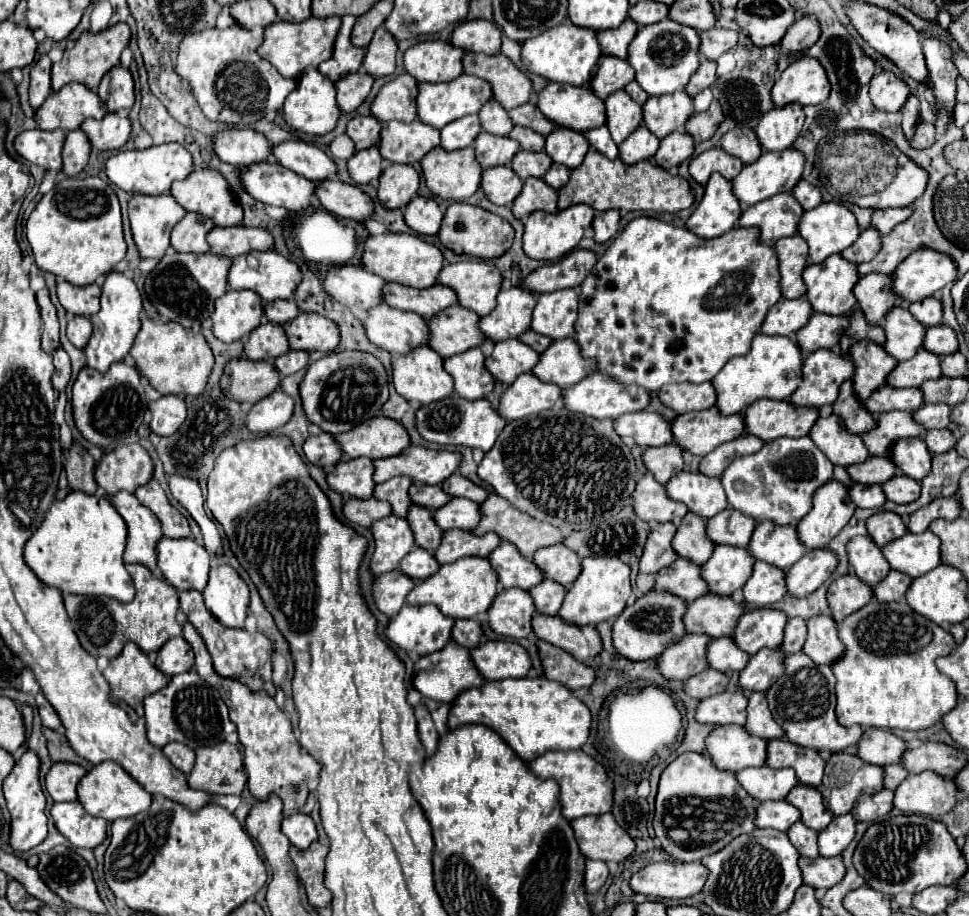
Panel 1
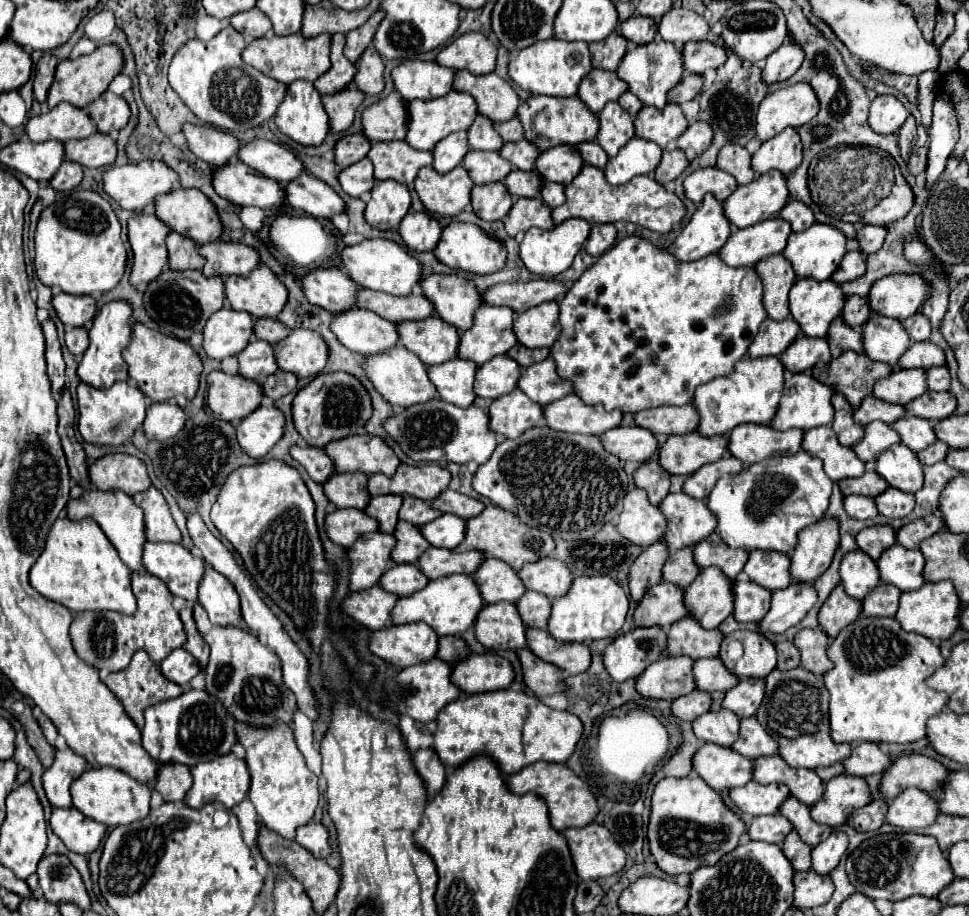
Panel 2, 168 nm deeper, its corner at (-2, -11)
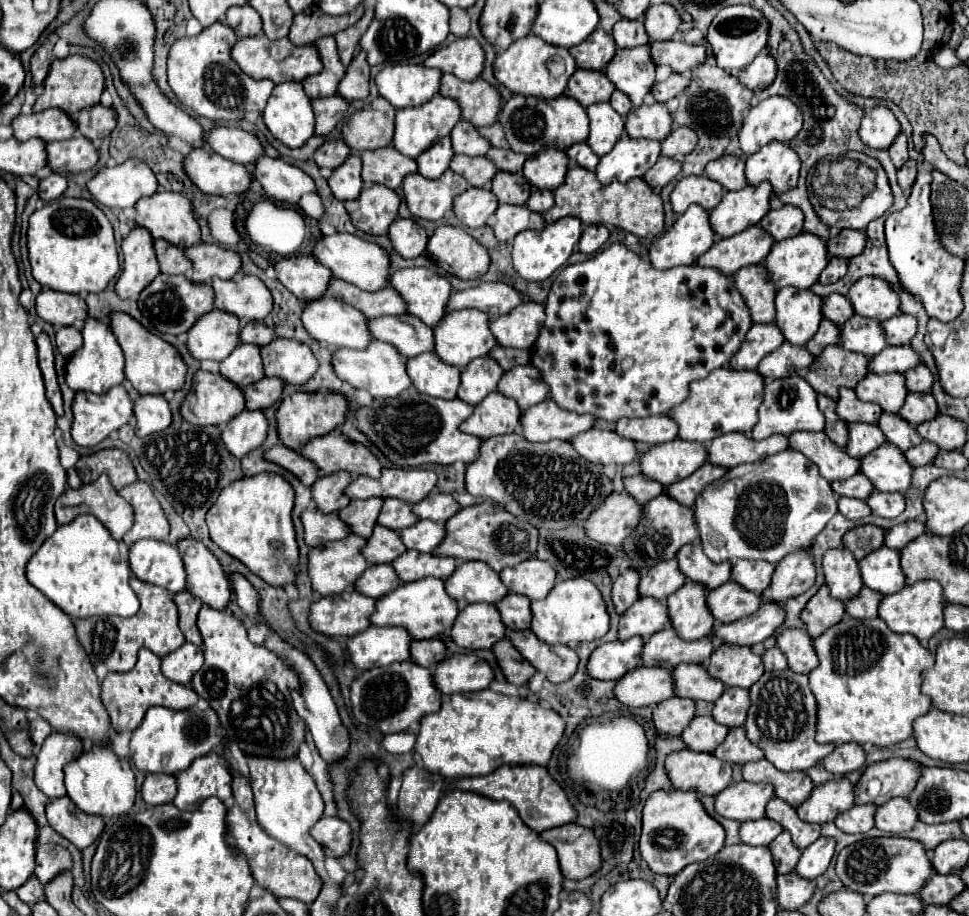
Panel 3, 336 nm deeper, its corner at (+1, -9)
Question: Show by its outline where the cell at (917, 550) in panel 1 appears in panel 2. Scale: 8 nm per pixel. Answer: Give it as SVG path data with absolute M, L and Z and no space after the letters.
M894 544L878 558L880 580L898 586L902 592L916 590L926 582L924 564L926 560L920 550L908 550L900 544Z

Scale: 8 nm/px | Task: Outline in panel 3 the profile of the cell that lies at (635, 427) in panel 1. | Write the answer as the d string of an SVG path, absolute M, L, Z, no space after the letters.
M591 428L587 432L577 434L571 440L573 448L581 458L587 458L587 462L597 464L629 464L635 460L635 444L631 440L621 438L617 432Z

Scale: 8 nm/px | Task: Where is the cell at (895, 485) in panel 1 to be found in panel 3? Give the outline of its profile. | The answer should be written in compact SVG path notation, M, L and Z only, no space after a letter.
M879 490L871 492L867 504L875 516L883 516L883 518L895 518L905 510L903 494L887 494Z

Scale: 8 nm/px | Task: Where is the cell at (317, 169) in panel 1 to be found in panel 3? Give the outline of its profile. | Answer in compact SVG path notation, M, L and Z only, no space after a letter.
M215 126L205 132L205 144L211 146L219 156L243 166L251 166L259 156L263 156L261 142L241 128Z

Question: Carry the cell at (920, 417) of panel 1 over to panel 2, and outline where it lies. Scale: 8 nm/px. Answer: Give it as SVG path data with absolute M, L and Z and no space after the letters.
M904 416L898 422L894 422L892 428L900 434L902 444L906 444L914 452L920 452L922 448L928 448L936 442L936 434L932 432L934 424L918 416Z

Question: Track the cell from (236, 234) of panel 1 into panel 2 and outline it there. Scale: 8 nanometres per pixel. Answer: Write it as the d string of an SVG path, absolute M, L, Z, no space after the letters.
M210 242L200 246L200 254L206 258L204 276L248 276L260 264L258 250L240 242Z

